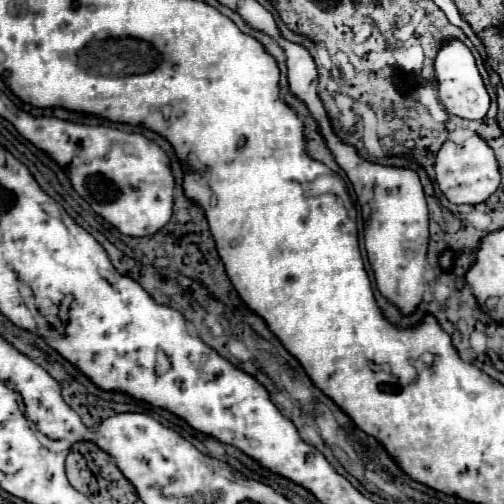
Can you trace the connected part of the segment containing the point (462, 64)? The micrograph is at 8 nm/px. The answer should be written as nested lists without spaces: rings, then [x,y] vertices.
[[[451,39],[441,47],[441,51],[437,53],[437,59],[435,59],[435,75],[439,81],[439,99],[451,115],[459,115],[465,119],[483,119],[485,117],[485,113],[489,109],[489,93],[477,71],[475,59],[473,59],[471,51],[465,47],[465,43],[461,43],[459,39]]]

